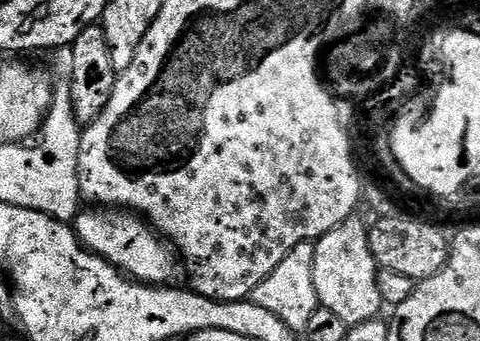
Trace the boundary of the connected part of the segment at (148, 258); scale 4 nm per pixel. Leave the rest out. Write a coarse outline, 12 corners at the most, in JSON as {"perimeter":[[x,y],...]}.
{"perimeter":[[84,209],[73,229],[139,284],[167,284],[164,239],[131,212]]}

